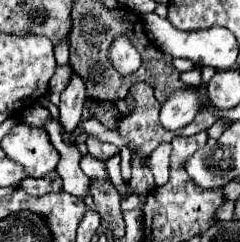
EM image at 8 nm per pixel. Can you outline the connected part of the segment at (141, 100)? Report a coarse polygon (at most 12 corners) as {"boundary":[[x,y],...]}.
{"boundary":[[150,85],[130,87],[136,109],[118,133],[138,153],[150,155],[172,133],[158,119],[160,103]]}

